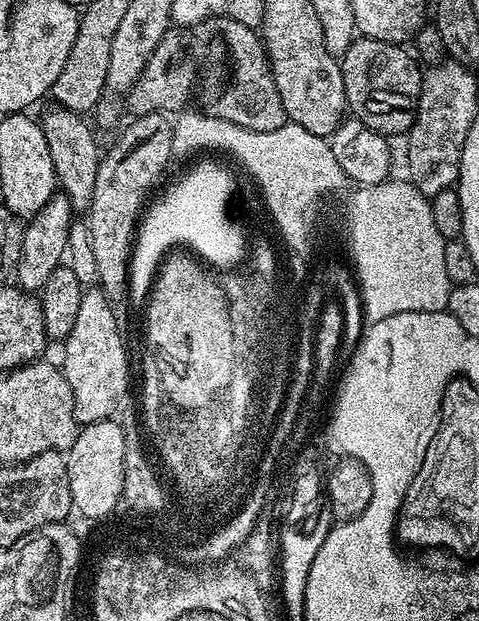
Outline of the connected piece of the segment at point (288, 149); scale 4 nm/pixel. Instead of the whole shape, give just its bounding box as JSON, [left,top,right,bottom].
[176,111,345,243]

